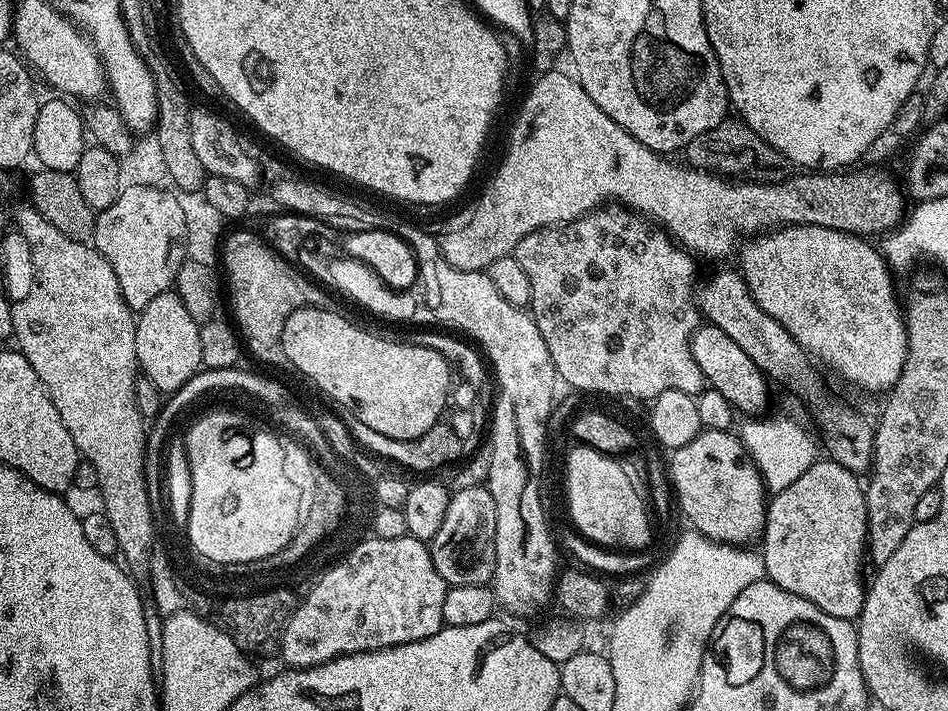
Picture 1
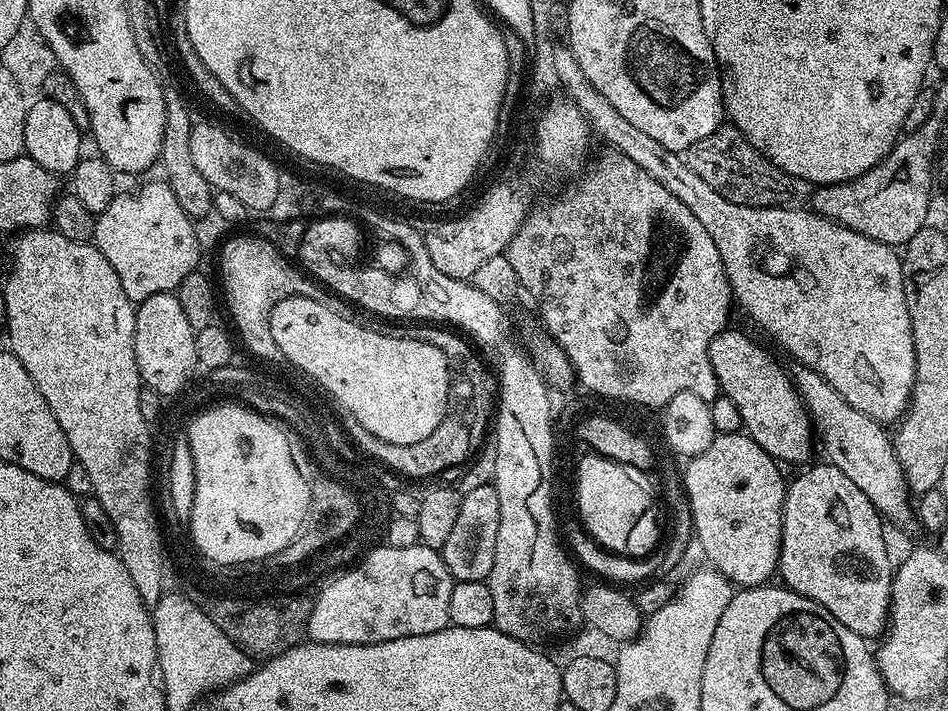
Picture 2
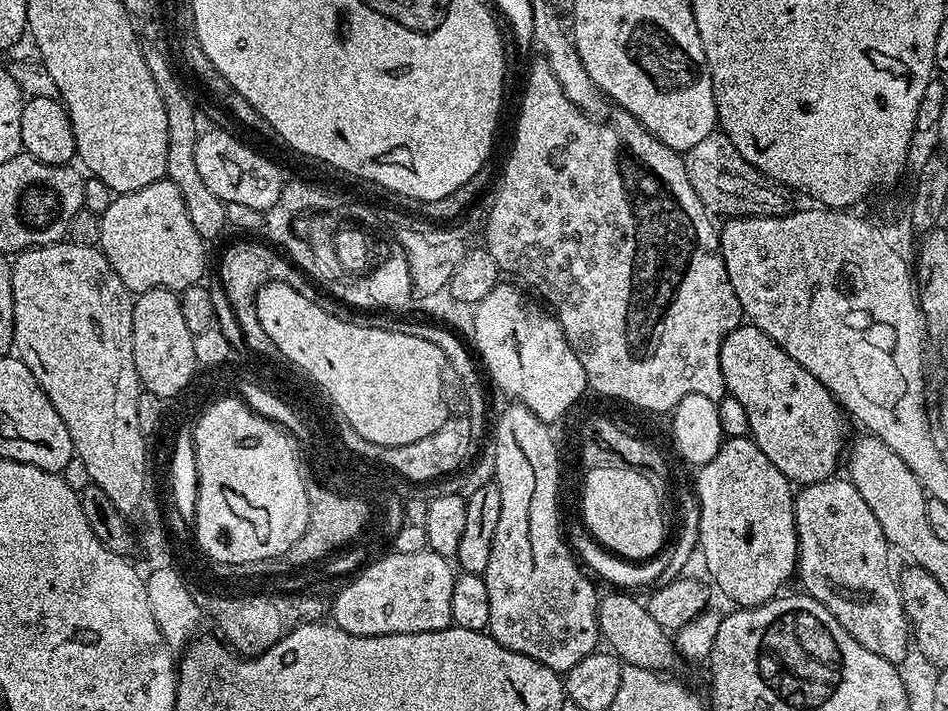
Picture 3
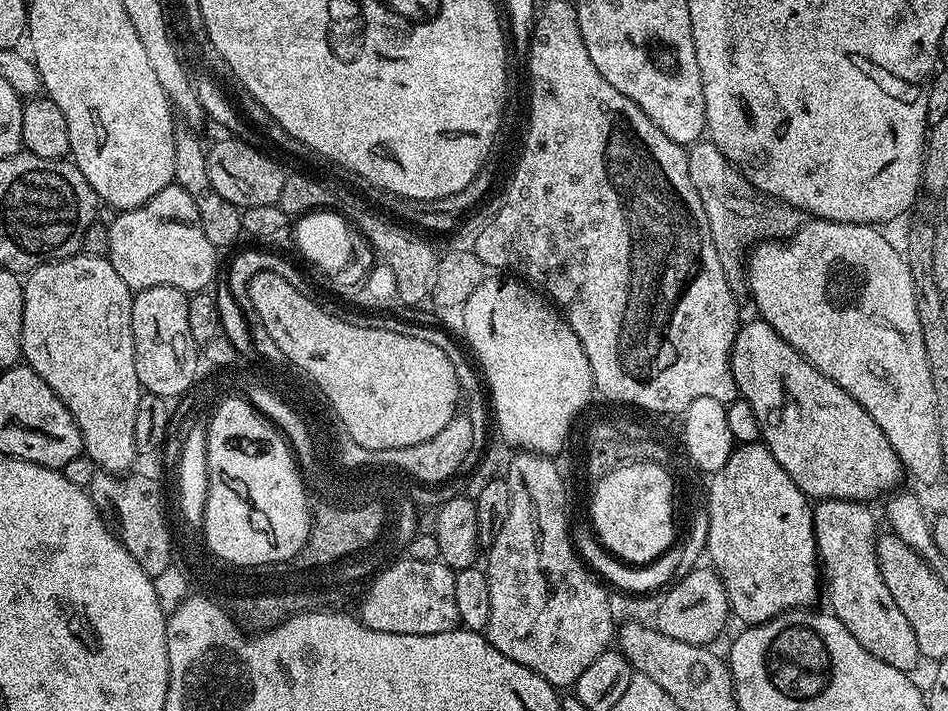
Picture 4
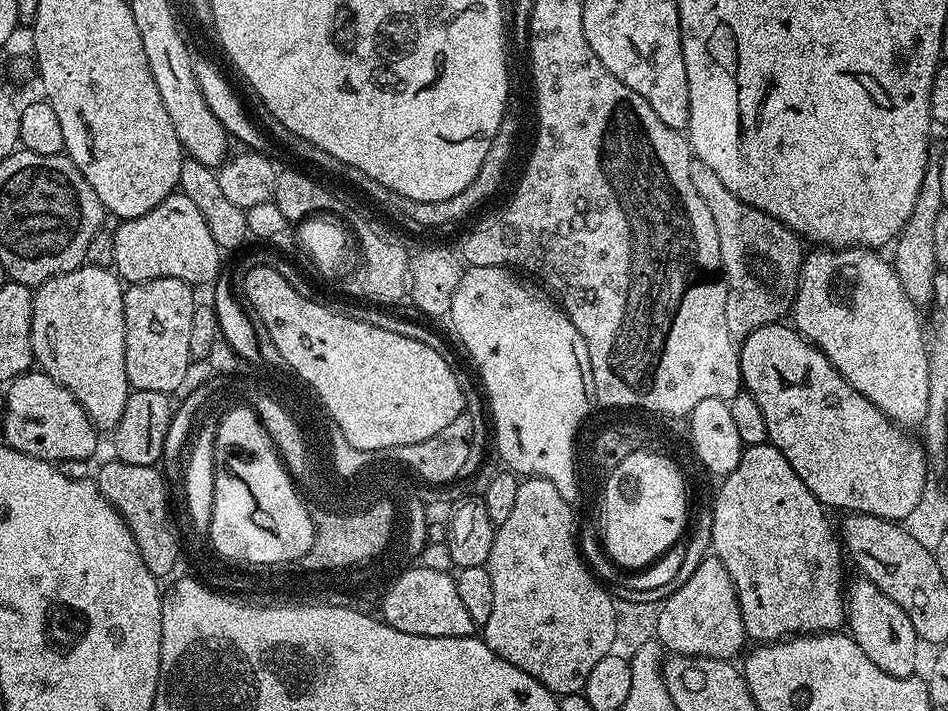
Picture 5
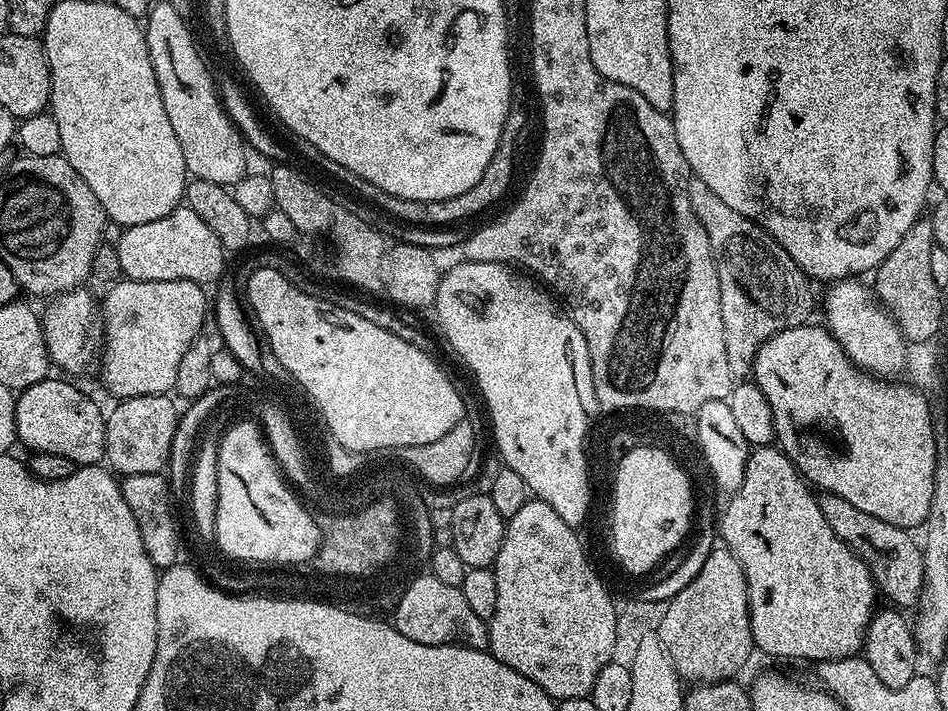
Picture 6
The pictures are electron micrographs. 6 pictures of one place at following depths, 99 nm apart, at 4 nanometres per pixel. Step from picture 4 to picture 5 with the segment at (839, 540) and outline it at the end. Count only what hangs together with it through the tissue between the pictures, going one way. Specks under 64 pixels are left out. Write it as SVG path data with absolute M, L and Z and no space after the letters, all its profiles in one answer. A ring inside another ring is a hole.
M863 578L849 583L846 588L846 628L854 642L862 646L862 654L878 666L886 674L894 678L906 678L917 675L916 651L922 648L921 641L916 638L916 631L906 618L906 610L897 606L874 586L874 582ZM849 628L849 629L848 629Z

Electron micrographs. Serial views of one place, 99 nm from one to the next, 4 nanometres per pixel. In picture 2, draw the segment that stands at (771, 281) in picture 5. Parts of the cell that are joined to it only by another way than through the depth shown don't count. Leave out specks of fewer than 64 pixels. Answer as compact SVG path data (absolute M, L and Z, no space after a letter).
M731 122L721 123L714 134L706 134L706 138L694 142L694 146L690 146L682 155L688 161L690 170L694 170L694 174L698 174L706 186L718 190L718 194L730 202L755 208L775 208L789 203L788 195L793 187L789 176L781 168L775 168Z

